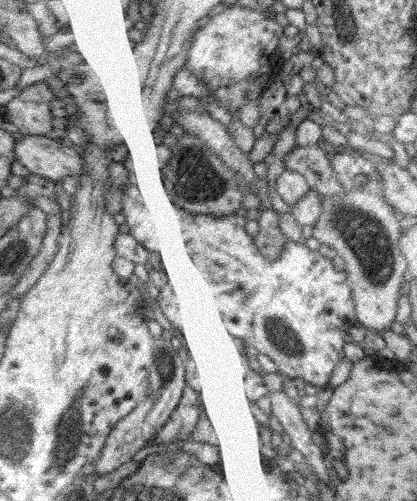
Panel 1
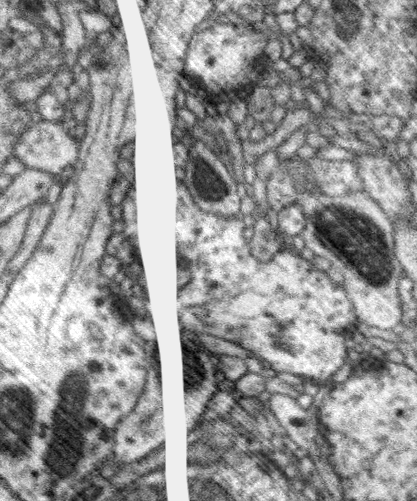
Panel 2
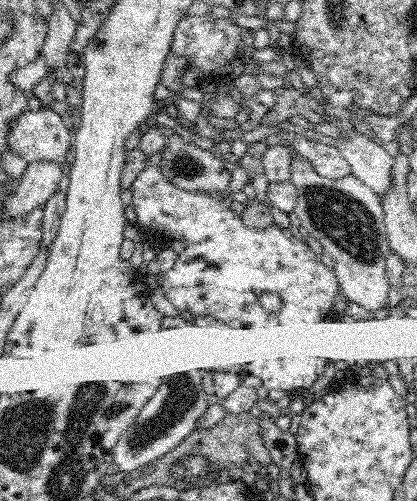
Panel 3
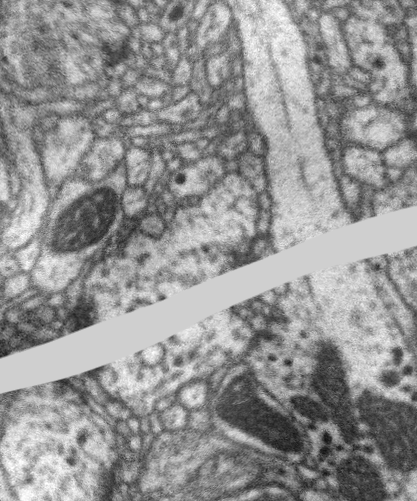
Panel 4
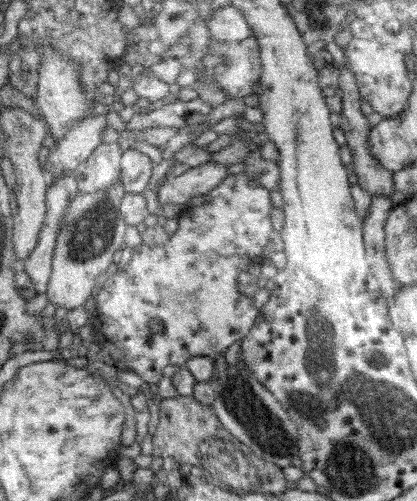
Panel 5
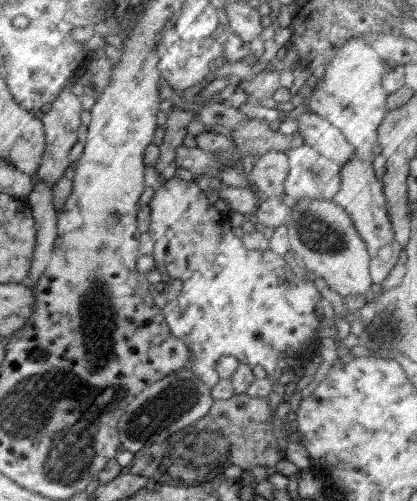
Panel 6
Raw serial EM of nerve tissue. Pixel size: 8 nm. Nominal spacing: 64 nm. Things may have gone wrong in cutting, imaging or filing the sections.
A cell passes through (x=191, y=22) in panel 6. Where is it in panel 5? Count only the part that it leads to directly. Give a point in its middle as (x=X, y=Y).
(x=227, y=25)

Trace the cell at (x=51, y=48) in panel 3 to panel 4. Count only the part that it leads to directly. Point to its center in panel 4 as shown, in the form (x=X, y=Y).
(x=338, y=56)

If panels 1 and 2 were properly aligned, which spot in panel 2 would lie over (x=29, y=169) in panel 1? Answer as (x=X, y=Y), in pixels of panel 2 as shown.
(x=30, y=166)

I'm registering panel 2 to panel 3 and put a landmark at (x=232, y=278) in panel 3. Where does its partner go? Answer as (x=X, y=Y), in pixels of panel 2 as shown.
(x=242, y=306)

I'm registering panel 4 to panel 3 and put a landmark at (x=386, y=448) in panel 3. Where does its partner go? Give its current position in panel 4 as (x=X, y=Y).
(x=24, y=448)

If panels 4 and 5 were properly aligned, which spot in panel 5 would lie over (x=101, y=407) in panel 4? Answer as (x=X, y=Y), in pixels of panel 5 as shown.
(x=107, y=379)

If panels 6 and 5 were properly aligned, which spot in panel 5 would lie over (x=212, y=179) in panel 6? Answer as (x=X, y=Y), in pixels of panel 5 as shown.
(x=196, y=174)

